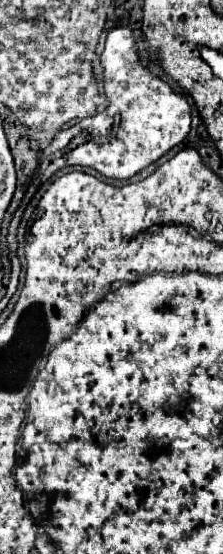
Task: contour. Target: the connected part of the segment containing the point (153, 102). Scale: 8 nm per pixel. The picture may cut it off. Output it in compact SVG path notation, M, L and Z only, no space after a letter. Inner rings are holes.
M128 25L114 27L108 33L100 61L104 67L104 91L110 99L110 107L96 117L82 119L54 137L48 149L42 151L36 169L36 177L42 183L62 167L70 165L90 167L108 179L130 179L166 155L190 133L192 109L186 95L176 93L168 83L152 75L140 63L136 41Z

